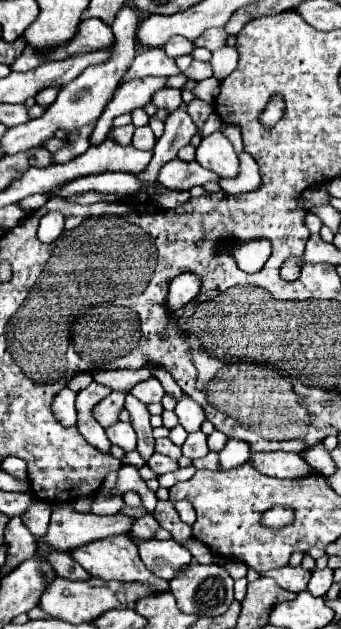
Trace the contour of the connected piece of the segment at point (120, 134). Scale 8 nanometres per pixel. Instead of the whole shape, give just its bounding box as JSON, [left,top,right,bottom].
[111,123,135,145]

